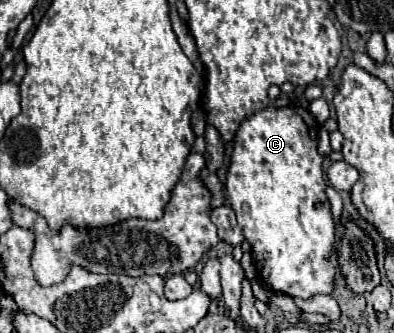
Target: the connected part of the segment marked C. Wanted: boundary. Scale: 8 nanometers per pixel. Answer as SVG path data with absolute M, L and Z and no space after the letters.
M302 105L266 107L262 111L256 111L244 119L244 123L240 123L240 131L234 137L230 167L226 173L226 201L236 211L242 233L252 245L262 283L266 283L272 291L280 291L292 297L296 295L302 299L308 299L316 293L330 293L334 285L334 267L328 261L334 243L334 221L330 203L324 193L324 157L316 149L318 129L320 125Z

